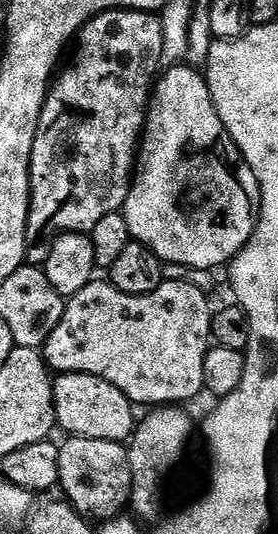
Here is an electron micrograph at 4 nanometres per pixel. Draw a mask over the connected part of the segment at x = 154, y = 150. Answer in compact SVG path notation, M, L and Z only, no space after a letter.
M173 65L166 71L168 73L164 72L153 86L145 128L137 150L137 168L121 212L127 220L132 238L138 244L150 247L159 260L168 266L184 265L187 269L226 266L245 248L255 230L256 198L259 196L257 175L253 175L239 148L225 132L215 104L211 101L206 76L190 65Z

